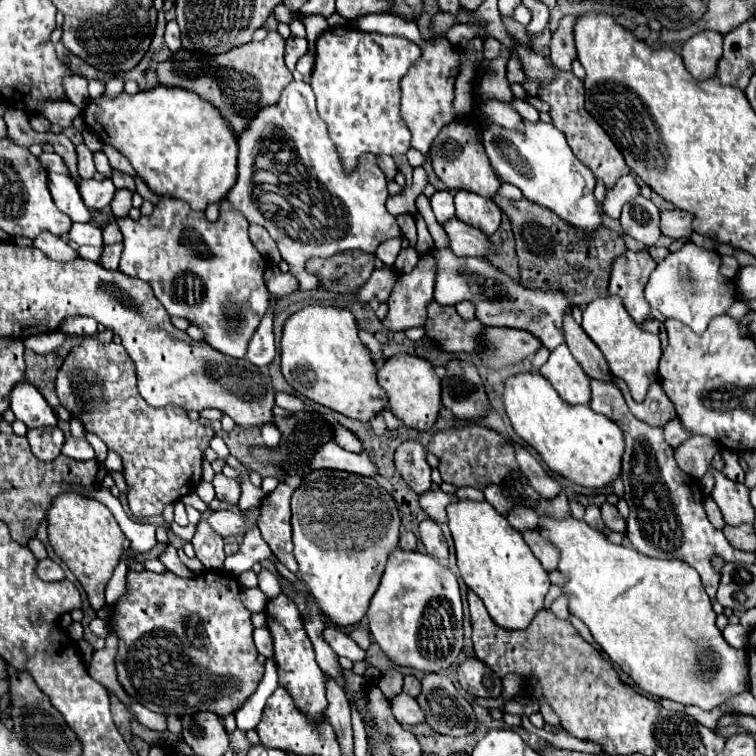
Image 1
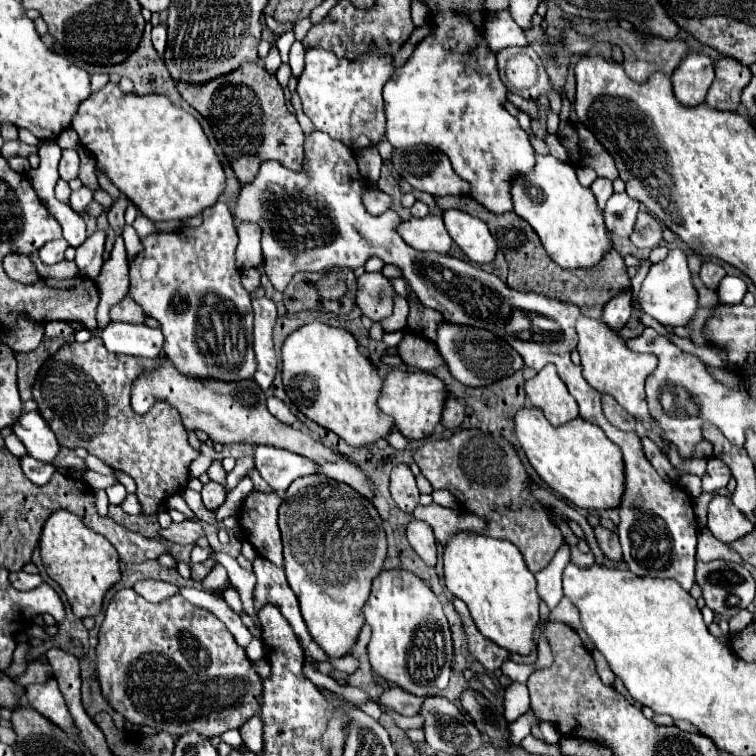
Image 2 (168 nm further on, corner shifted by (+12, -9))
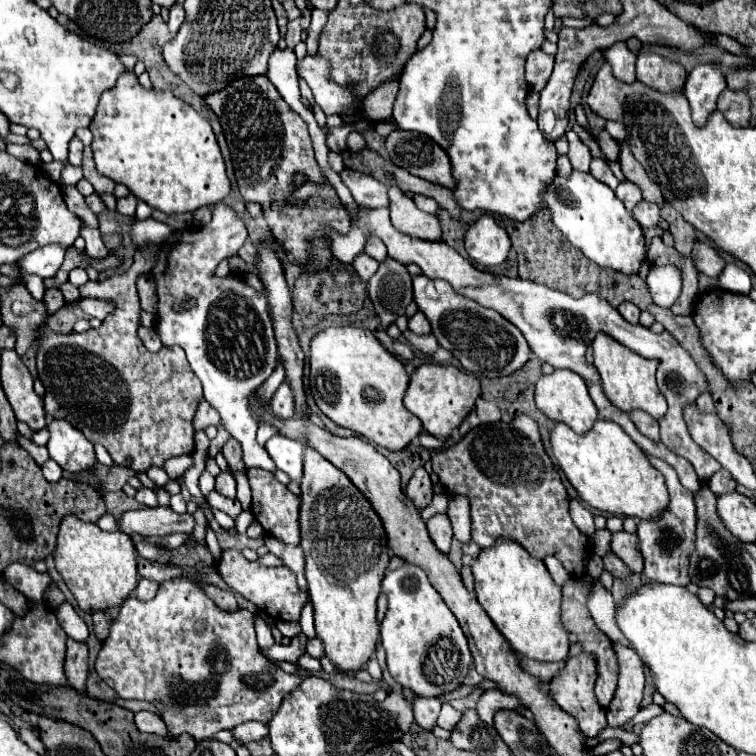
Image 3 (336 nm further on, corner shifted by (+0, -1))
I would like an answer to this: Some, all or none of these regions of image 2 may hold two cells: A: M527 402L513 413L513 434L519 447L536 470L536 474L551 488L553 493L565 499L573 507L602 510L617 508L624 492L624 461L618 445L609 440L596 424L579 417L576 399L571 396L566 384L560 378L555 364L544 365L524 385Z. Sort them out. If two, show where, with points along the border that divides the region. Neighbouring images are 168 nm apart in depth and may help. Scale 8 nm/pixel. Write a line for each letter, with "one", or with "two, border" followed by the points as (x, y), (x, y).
A: two, border (527, 401), (535, 405), (553, 425), (559, 425), (574, 417), (578, 417)

